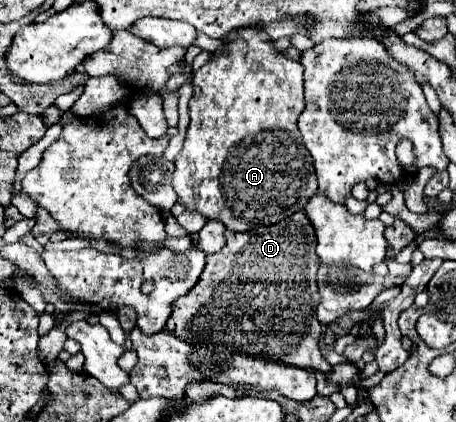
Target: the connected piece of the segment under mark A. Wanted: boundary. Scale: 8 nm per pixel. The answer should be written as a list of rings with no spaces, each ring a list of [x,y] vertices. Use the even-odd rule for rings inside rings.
[[[260,26],[234,30],[226,34],[224,48],[194,72],[194,94],[190,98],[190,126],[184,148],[176,158],[172,186],[178,202],[188,212],[200,212],[206,220],[220,220],[232,232],[254,230],[276,224],[298,210],[304,210],[308,198],[316,194],[318,182],[296,120],[304,112],[302,64],[274,50],[272,40]]]

